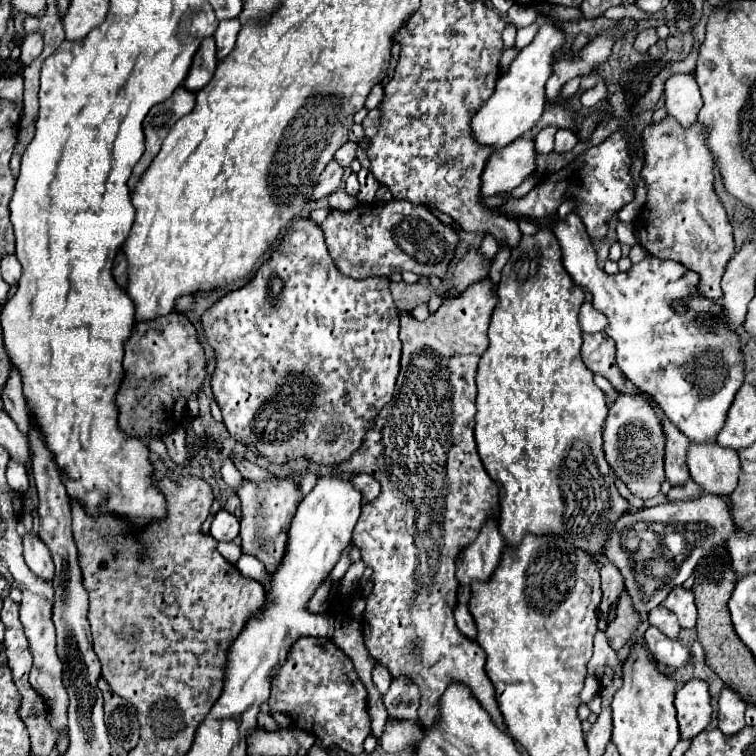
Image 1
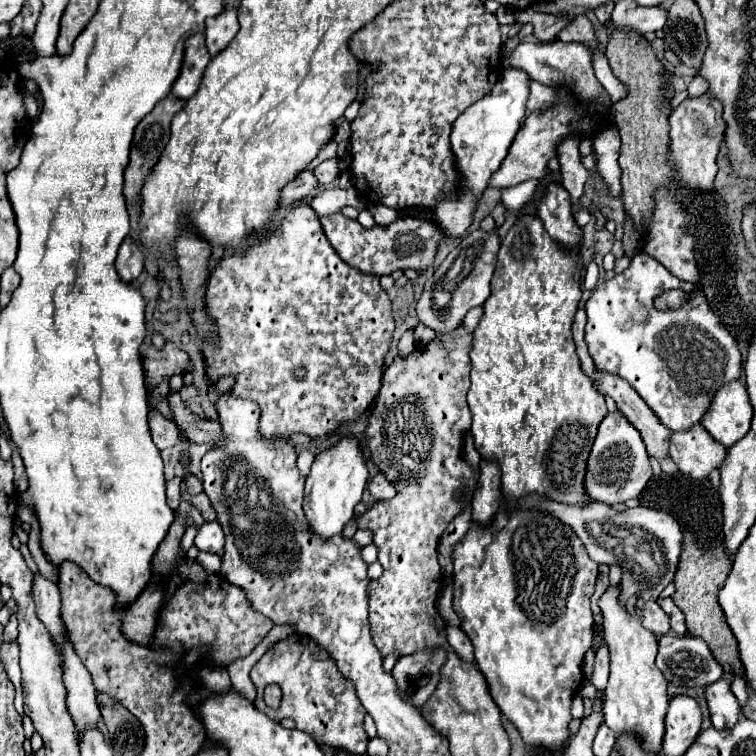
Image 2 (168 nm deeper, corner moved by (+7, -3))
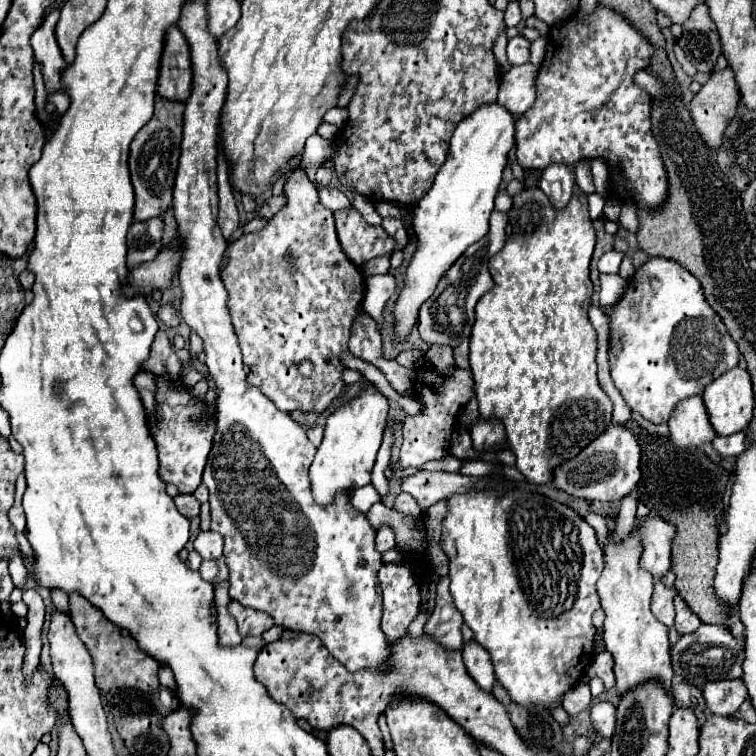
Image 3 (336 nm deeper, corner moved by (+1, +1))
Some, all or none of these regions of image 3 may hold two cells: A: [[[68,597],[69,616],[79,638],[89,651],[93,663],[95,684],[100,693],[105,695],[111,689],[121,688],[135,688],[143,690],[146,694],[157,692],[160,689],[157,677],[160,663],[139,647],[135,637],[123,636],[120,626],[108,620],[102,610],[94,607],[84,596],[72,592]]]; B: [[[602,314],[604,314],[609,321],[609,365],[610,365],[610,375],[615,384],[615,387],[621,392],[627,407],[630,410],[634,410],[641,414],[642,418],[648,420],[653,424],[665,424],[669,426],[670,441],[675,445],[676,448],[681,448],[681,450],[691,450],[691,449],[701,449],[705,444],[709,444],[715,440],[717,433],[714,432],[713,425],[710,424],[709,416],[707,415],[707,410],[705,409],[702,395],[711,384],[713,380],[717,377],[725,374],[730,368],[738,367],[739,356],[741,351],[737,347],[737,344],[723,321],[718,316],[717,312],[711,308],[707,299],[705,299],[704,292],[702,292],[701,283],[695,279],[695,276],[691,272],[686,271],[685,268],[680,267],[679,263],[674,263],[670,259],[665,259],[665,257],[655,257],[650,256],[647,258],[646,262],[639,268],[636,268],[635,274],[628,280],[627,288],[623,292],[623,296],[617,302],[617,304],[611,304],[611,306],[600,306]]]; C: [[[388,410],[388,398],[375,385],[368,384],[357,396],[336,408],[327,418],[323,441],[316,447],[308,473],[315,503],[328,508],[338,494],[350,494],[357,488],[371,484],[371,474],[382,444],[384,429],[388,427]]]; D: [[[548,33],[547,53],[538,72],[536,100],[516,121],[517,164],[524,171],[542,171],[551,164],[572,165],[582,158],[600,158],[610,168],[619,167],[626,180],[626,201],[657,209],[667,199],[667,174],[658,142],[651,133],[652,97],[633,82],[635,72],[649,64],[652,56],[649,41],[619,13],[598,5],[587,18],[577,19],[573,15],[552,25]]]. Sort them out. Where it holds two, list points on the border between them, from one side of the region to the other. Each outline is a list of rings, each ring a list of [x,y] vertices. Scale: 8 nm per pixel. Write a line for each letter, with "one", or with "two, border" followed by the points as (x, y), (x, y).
A: one
B: two, border (701, 396), (692, 395), (683, 399), (673, 409), (666, 422)
C: one
D: one

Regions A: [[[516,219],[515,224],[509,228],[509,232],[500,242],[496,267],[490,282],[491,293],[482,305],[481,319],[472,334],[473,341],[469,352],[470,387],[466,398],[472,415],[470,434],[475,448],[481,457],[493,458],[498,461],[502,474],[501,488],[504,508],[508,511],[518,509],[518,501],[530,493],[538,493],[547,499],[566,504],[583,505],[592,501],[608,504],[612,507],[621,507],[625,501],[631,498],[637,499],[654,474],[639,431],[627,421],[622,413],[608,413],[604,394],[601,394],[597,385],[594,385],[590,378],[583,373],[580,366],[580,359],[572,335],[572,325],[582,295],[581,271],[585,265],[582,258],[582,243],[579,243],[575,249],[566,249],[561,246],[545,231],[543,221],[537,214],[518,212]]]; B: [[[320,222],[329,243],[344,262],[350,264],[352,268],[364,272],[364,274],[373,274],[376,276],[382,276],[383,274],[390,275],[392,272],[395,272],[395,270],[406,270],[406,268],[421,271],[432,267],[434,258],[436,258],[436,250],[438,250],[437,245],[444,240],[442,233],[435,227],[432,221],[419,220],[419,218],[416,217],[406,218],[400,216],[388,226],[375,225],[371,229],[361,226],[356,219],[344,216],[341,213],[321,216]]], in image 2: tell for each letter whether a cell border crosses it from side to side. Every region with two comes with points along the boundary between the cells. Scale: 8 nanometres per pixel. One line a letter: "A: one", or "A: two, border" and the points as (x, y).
A: two, border (607, 412), (597, 427), (596, 435), (586, 459), (583, 490), (589, 500)
B: one

